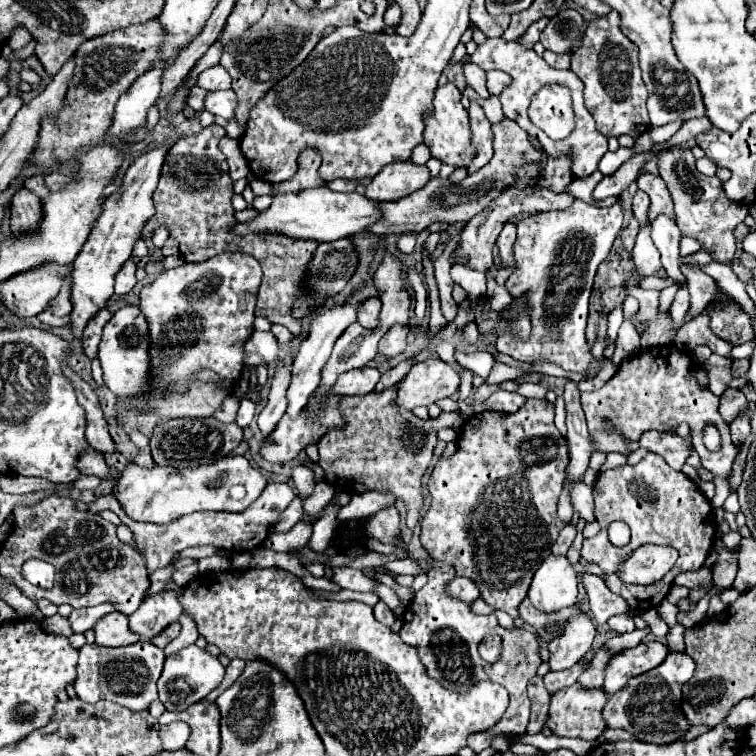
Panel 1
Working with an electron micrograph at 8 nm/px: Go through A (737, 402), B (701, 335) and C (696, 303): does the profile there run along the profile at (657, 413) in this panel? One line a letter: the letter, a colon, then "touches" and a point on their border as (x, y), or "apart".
A: touches (720, 413)
B: touches (680, 347)
C: apart

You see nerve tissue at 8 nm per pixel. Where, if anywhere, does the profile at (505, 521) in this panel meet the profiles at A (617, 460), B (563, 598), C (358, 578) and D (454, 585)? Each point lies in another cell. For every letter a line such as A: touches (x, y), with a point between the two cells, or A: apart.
A: apart
B: touches (534, 573)
C: apart
D: touches (471, 581)

